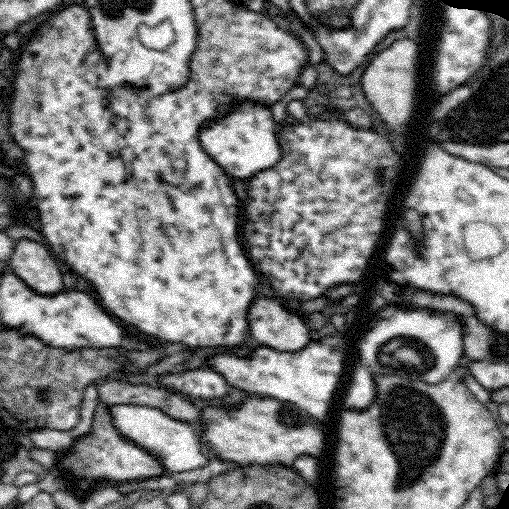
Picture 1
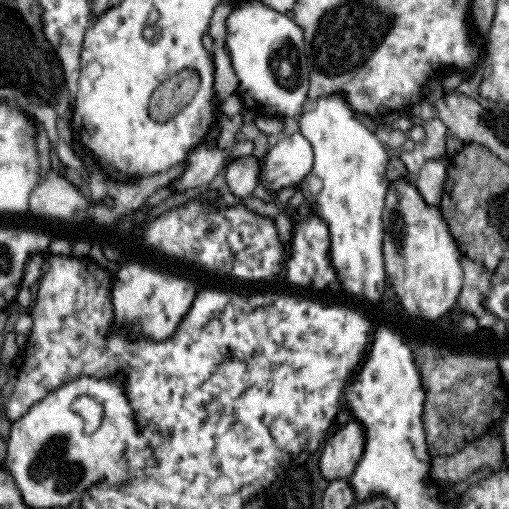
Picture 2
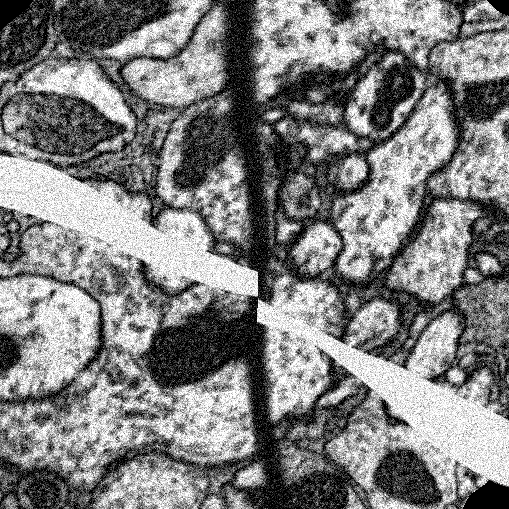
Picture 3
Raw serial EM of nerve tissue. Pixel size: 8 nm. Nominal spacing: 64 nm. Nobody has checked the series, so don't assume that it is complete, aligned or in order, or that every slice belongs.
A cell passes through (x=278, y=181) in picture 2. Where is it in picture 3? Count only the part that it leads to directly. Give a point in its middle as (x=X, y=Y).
(x=343, y=174)

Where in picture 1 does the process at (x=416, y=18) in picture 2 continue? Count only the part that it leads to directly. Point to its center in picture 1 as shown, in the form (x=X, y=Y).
(x=400, y=468)

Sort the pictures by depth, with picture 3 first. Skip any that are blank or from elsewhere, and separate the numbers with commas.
3, 1, 2

